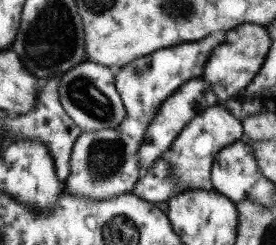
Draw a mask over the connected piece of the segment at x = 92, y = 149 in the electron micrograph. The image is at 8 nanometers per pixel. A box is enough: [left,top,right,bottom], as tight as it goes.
[62,32,225,199]

